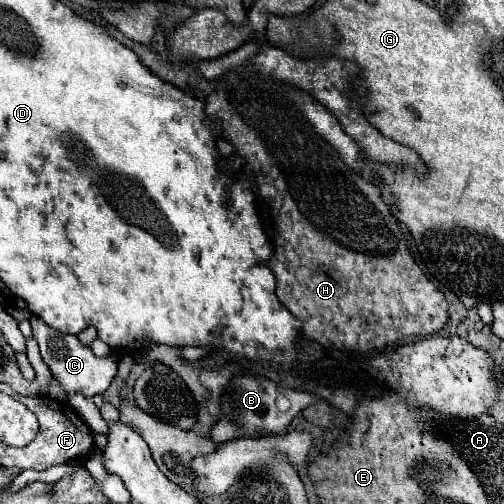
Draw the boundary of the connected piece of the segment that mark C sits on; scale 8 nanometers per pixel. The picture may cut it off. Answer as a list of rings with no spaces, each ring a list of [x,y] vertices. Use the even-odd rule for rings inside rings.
[[[31,317],[29,321],[31,321],[33,337],[39,343],[43,361],[49,365],[51,375],[63,385],[67,395],[79,391],[85,397],[93,397],[93,395],[99,395],[99,393],[107,391],[109,383],[113,381],[113,377],[117,373],[117,363],[119,363],[117,355],[109,353],[107,357],[95,357],[91,347],[83,345],[75,335],[63,335],[63,333],[55,331],[49,325],[45,325],[39,317]]]

